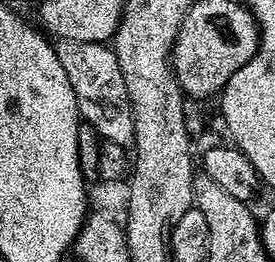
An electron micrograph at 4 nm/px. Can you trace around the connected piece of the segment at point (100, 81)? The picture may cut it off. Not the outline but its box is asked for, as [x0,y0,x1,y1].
[56,40,135,148]

